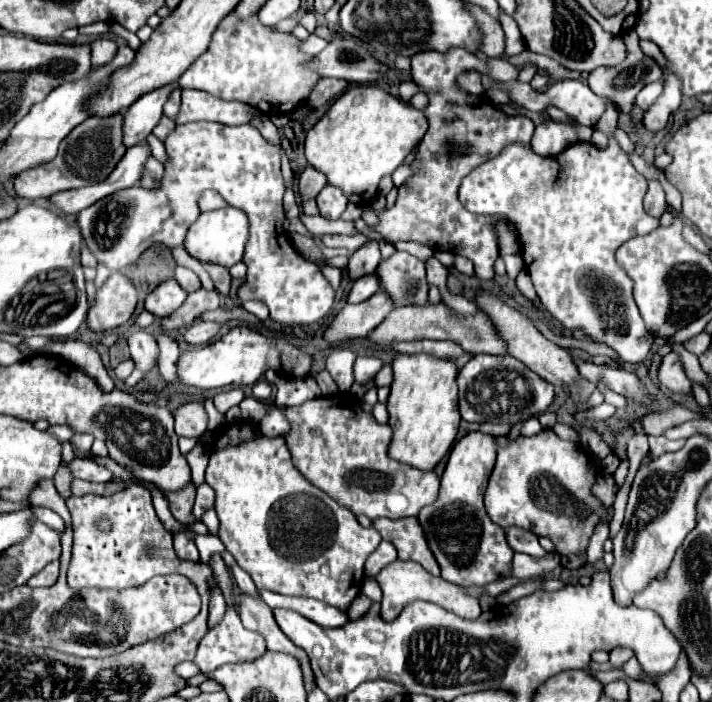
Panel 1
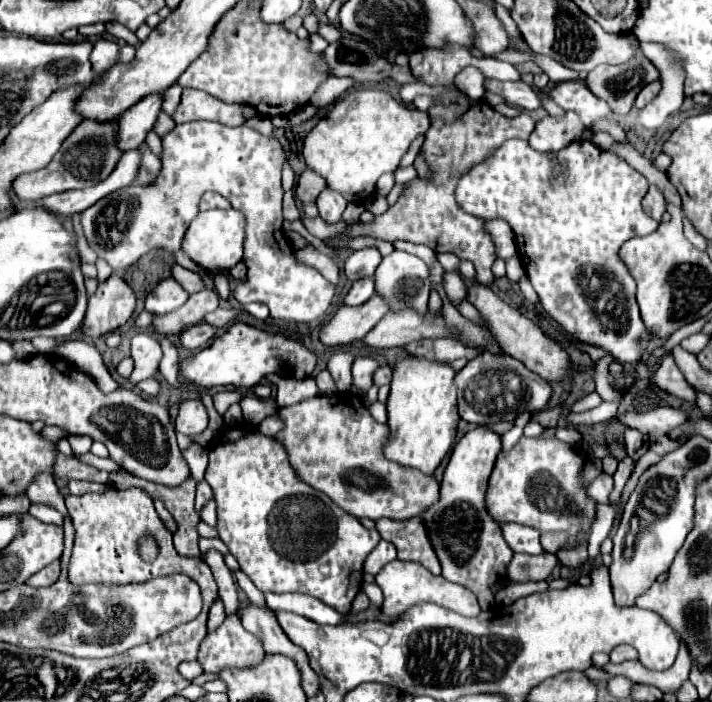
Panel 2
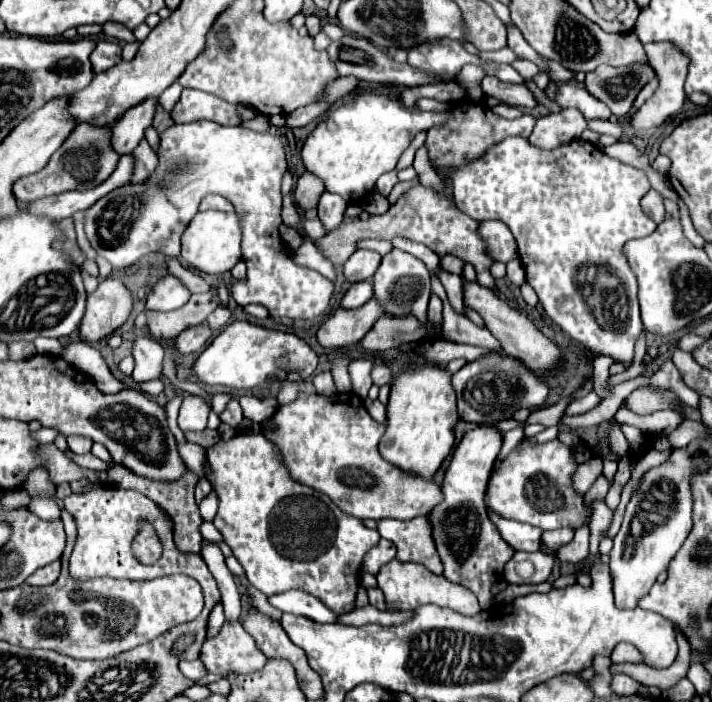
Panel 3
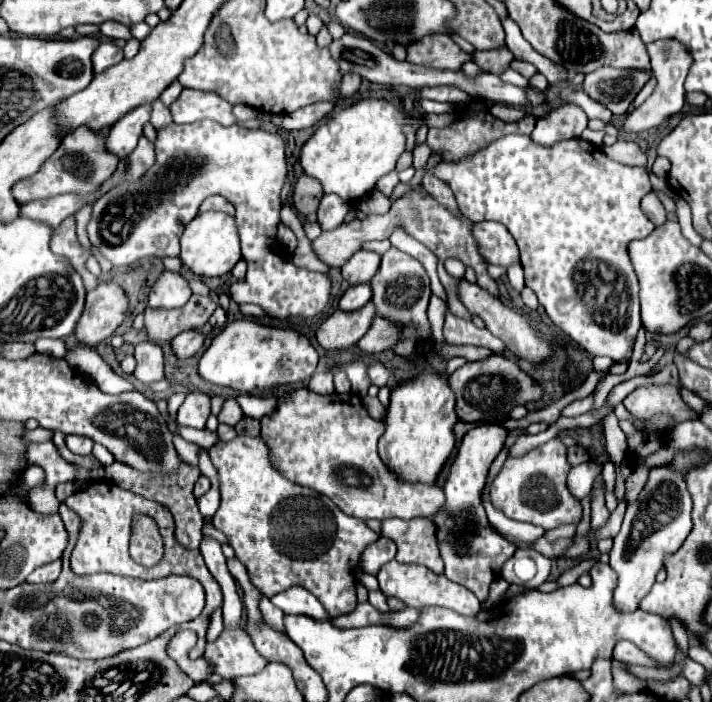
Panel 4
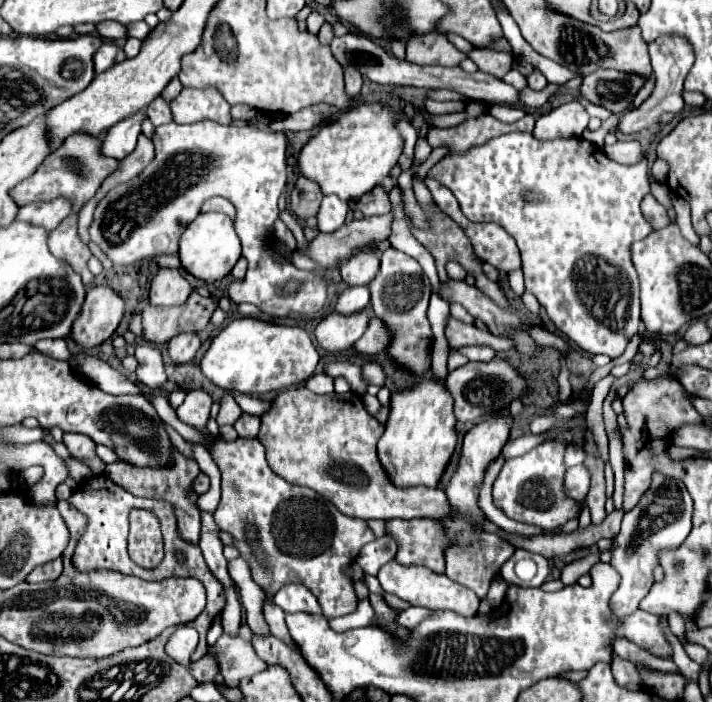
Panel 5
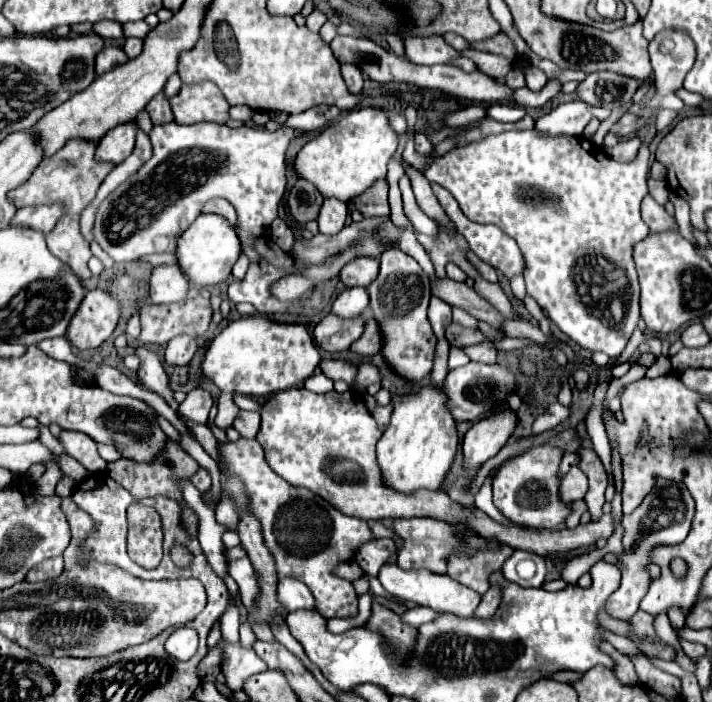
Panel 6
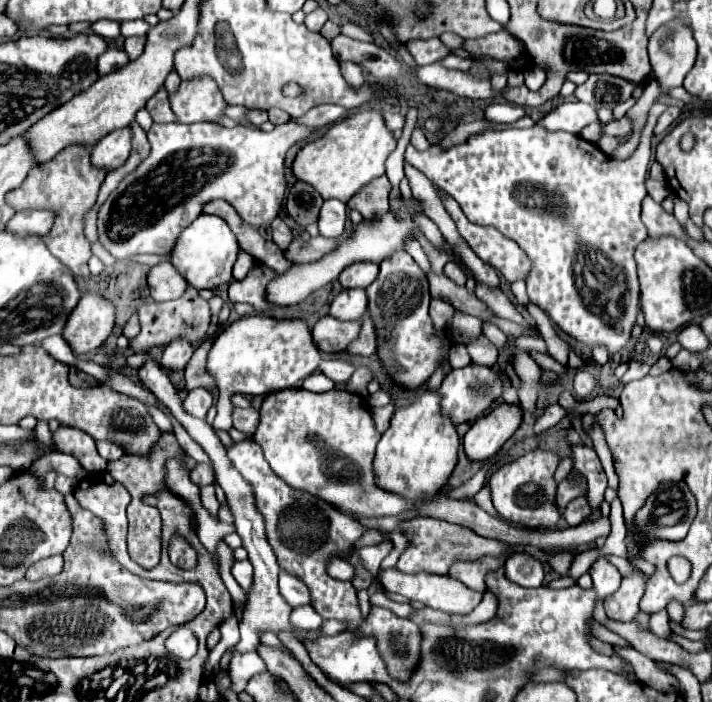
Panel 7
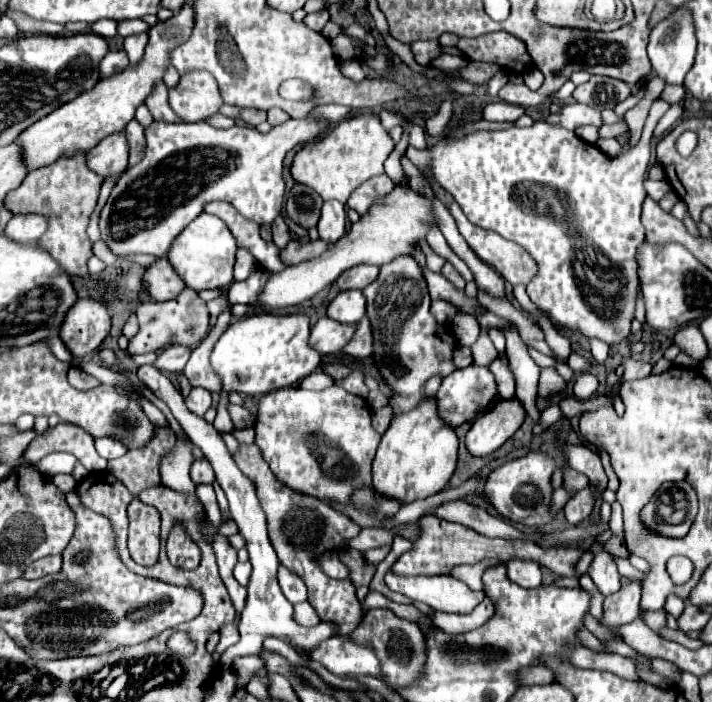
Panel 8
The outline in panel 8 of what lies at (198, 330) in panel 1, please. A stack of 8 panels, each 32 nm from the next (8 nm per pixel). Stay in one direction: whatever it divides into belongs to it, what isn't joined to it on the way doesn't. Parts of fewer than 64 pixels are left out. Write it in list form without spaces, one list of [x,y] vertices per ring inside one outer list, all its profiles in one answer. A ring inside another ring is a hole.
[[[170,344],[154,362],[154,366],[162,372],[168,372],[168,374],[176,374],[176,372],[182,372],[188,358],[192,354],[192,348],[184,348],[182,344]]]

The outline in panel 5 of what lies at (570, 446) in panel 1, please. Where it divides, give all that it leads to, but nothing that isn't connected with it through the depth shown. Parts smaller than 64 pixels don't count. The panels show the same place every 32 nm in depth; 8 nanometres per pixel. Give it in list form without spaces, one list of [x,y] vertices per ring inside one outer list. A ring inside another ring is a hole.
[[[546,440],[520,458],[504,462],[492,490],[494,506],[500,508],[508,518],[540,526],[542,530],[554,530],[572,518],[580,516],[580,506],[564,490],[564,450],[566,446],[558,440]]]

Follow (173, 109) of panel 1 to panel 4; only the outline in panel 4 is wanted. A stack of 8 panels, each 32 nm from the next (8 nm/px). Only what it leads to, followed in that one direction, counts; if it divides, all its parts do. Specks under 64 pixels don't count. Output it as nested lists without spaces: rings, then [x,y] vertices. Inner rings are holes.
[[[176,80],[174,84],[170,84],[170,86],[162,92],[160,100],[166,104],[166,108],[170,108],[170,106],[172,106],[172,102],[174,102],[174,100],[178,100],[180,92],[182,92],[182,86],[180,86],[180,84],[178,84],[178,80]]]

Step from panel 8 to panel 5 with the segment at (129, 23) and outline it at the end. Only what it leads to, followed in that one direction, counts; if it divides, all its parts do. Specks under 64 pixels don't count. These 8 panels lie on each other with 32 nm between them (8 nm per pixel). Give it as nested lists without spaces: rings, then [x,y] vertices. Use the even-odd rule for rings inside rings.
[[[136,22],[136,24],[128,26],[128,36],[132,36],[132,38],[144,40],[148,34],[150,34],[150,26],[146,22]]]

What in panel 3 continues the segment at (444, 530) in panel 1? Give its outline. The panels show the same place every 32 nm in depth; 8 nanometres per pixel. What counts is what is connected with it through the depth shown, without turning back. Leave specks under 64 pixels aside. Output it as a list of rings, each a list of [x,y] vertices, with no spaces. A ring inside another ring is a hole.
[[[476,426],[474,430],[466,432],[456,446],[450,466],[444,474],[444,500],[426,516],[432,526],[432,538],[438,556],[444,564],[444,578],[472,590],[478,596],[482,610],[490,606],[490,588],[492,584],[502,580],[504,566],[512,558],[512,548],[504,542],[496,524],[490,520],[484,502],[488,478],[492,474],[500,448],[502,434],[492,426]]]

